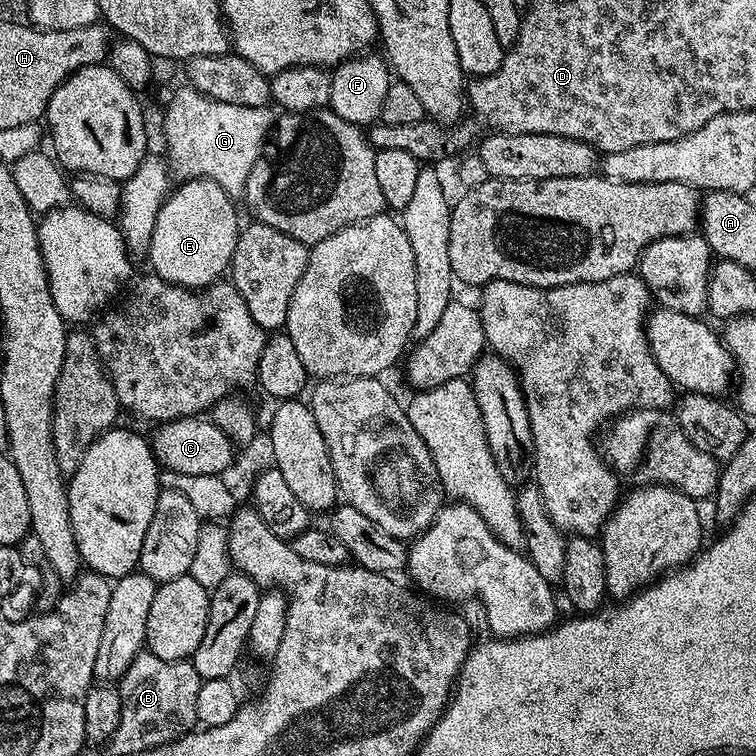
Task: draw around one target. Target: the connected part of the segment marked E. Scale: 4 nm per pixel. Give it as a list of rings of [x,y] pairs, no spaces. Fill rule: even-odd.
[[[188,178],[180,185],[173,187],[164,199],[164,205],[158,210],[158,218],[154,222],[152,241],[148,247],[147,263],[152,263],[151,271],[161,276],[167,284],[177,284],[180,288],[199,290],[215,284],[220,276],[229,271],[234,254],[236,239],[240,236],[241,221],[236,221],[236,208],[233,197],[228,195],[218,182]]]

